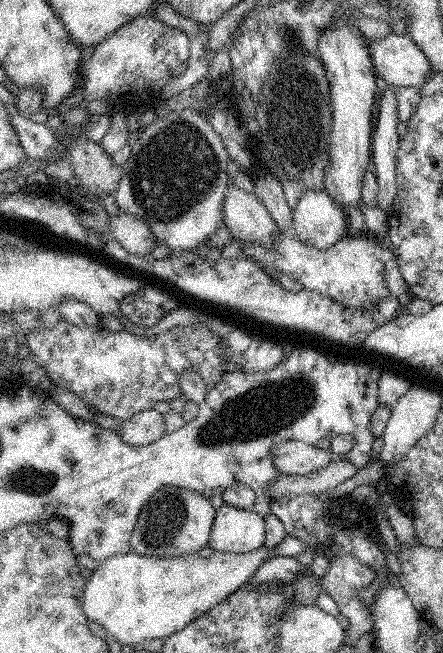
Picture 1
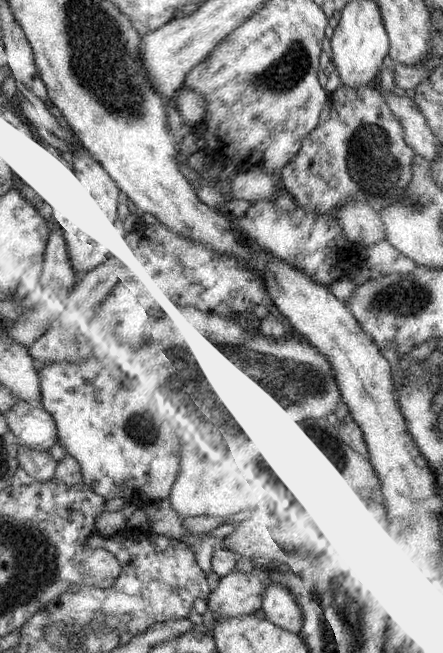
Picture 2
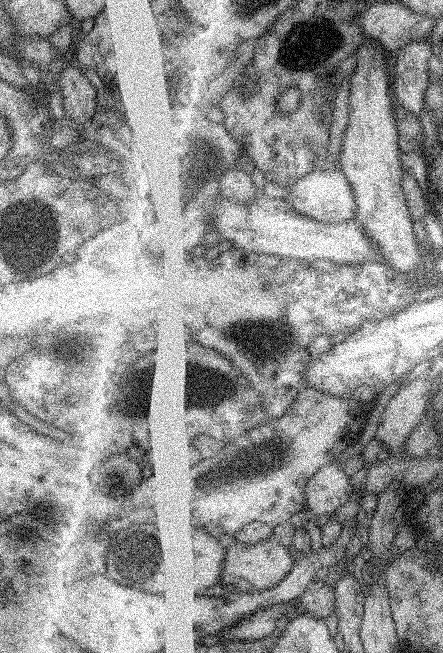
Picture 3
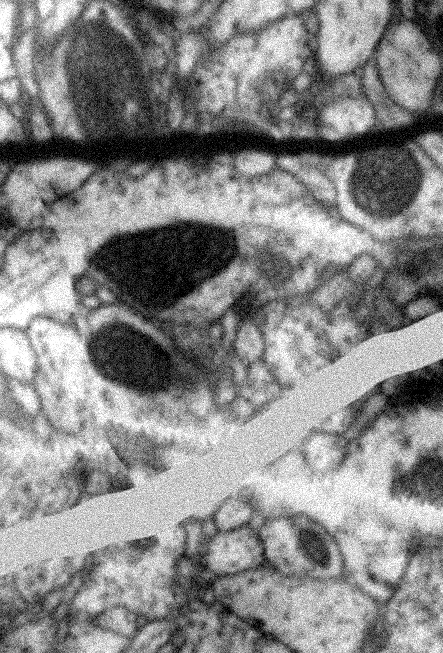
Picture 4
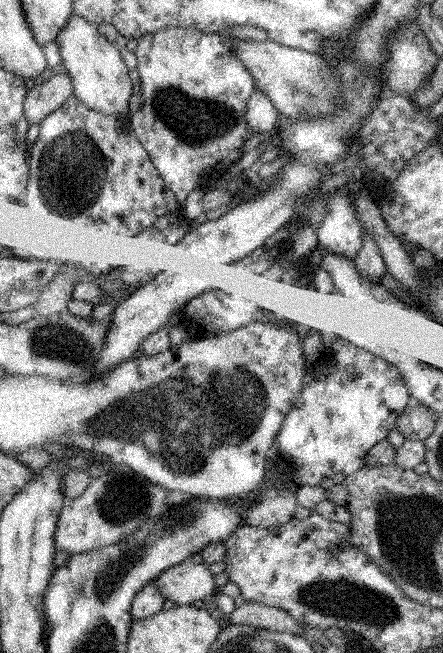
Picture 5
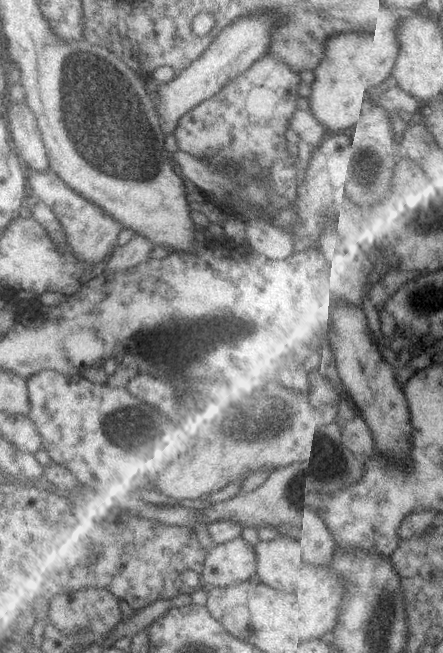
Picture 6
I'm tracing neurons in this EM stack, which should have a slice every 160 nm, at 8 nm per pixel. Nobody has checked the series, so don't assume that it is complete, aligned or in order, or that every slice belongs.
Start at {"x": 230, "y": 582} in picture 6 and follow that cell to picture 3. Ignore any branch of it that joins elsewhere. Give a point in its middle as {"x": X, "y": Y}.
{"x": 253, "y": 568}

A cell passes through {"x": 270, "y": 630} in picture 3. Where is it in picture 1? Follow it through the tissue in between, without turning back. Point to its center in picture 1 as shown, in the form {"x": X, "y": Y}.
{"x": 284, "y": 570}

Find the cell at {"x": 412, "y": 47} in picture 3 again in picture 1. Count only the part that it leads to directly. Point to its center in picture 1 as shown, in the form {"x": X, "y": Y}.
{"x": 384, "y": 143}

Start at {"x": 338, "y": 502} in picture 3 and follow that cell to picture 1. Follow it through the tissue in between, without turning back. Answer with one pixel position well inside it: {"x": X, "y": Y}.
{"x": 297, "y": 458}

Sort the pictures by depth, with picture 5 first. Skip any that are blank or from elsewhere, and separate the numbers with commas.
5, 2, 6, 4, 1, 3

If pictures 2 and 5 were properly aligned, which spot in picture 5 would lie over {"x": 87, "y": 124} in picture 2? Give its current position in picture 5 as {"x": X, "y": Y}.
{"x": 352, "y": 133}

